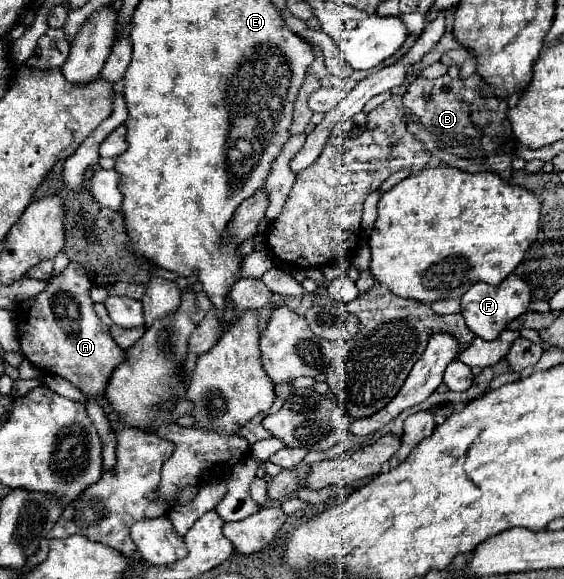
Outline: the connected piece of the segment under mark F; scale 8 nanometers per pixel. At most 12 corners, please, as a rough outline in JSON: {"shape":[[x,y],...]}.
{"shape":[[508,275],[462,295],[468,329],[486,341],[528,311],[530,287]]}

